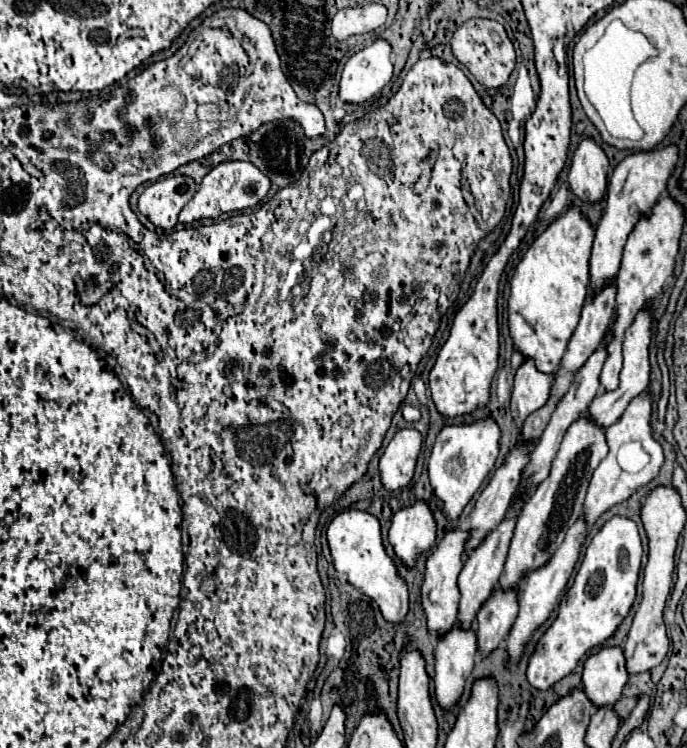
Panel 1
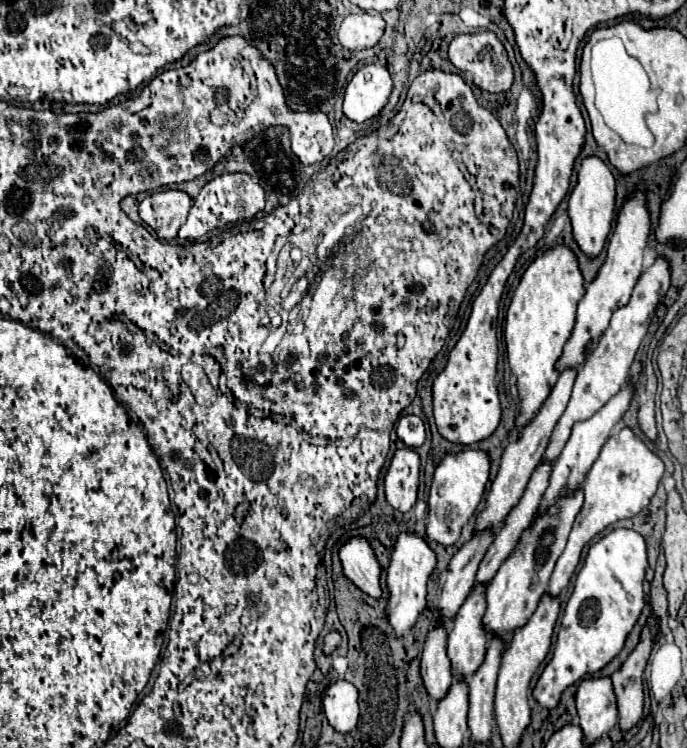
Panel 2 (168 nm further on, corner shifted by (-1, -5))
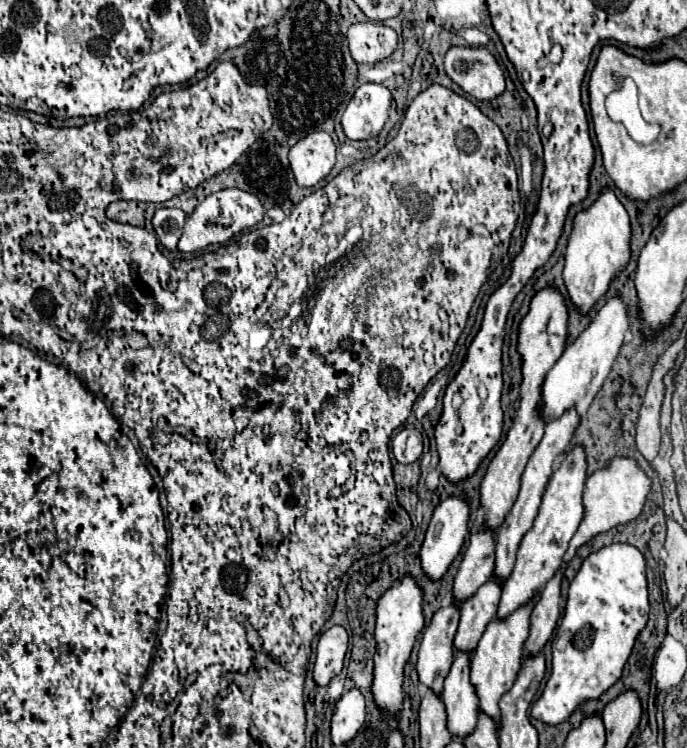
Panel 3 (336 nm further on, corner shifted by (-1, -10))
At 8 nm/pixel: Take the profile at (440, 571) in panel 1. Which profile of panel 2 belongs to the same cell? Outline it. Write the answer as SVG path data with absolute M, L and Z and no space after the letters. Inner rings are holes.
M434 622L422 652L420 674L422 674L426 692L434 704L438 704L448 694L448 688L452 686L452 672L444 650L446 638L448 638L448 630L436 630L436 622Z

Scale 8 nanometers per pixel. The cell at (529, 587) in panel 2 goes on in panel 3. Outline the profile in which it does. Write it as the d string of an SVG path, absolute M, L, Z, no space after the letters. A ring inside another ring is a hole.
M532 599L532 603L524 603L524 607L518 607L512 615L508 615L508 619L504 619L504 623L500 623L500 619L492 619L492 623L488 623L488 627L486 627L484 635L480 637L480 643L472 655L470 679L472 679L472 685L476 687L476 693L480 699L478 705L496 723L500 717L498 701L514 685L516 675L522 665L524 639L528 639L528 623L530 623L532 607L536 607L536 599Z

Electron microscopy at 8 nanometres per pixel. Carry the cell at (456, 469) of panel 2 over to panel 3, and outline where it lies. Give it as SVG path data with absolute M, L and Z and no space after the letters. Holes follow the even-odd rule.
M466 493L450 495L436 505L434 515L428 525L428 531L426 531L426 539L420 549L422 569L432 581L440 579L446 573L446 569L450 567L450 563L454 561L454 557L460 553L460 547L468 533L468 519L470 519L470 497Z

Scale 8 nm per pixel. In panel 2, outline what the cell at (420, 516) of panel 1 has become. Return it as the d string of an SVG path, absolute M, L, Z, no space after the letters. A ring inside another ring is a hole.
M412 532L400 534L394 546L394 554L392 554L388 576L386 576L386 586L388 586L386 620L398 638L416 624L418 616L426 608L426 584L434 566L436 566L436 556L418 534L412 534Z

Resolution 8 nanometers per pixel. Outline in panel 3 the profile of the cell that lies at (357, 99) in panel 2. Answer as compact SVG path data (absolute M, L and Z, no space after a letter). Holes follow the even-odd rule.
M380 83L360 85L342 115L342 127L346 137L358 141L380 133L388 119L390 103L392 95L384 85Z

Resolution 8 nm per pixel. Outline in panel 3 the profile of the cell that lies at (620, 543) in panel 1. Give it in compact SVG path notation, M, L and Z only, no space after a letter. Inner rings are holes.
M612 543L584 559L568 589L560 631L552 641L552 673L530 713L548 725L558 725L586 699L598 699L612 687L628 661L638 633L648 621L646 561L628 543Z

